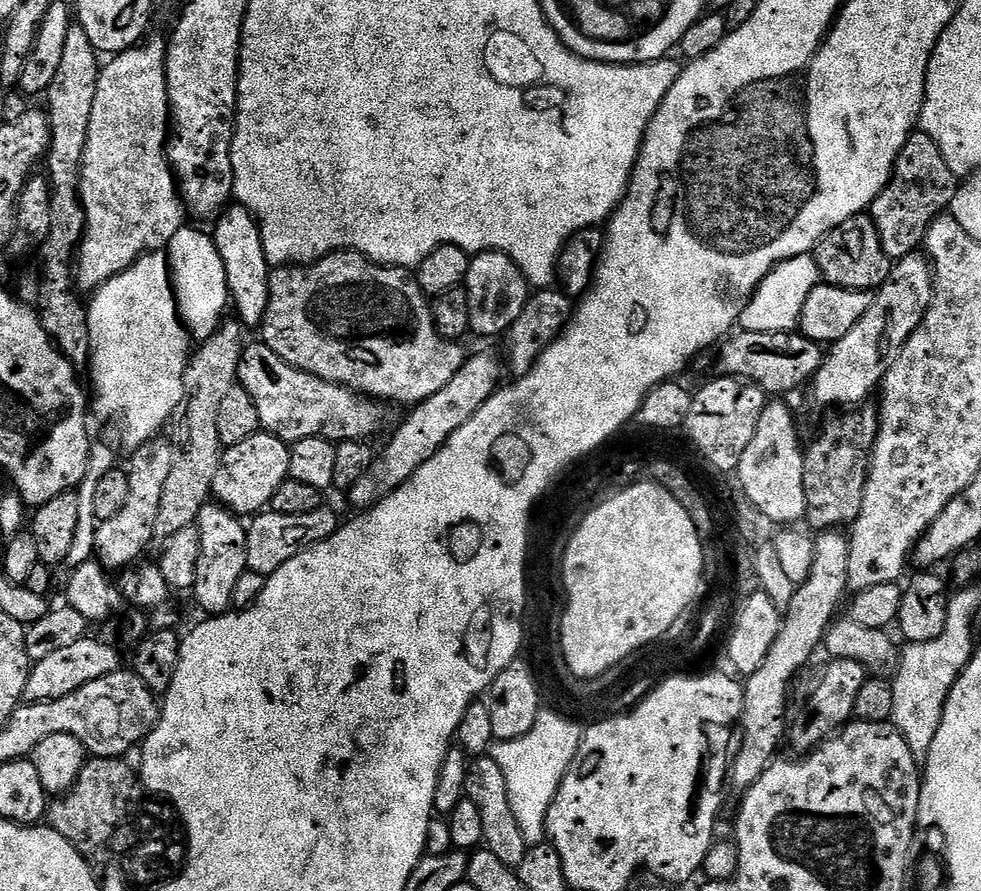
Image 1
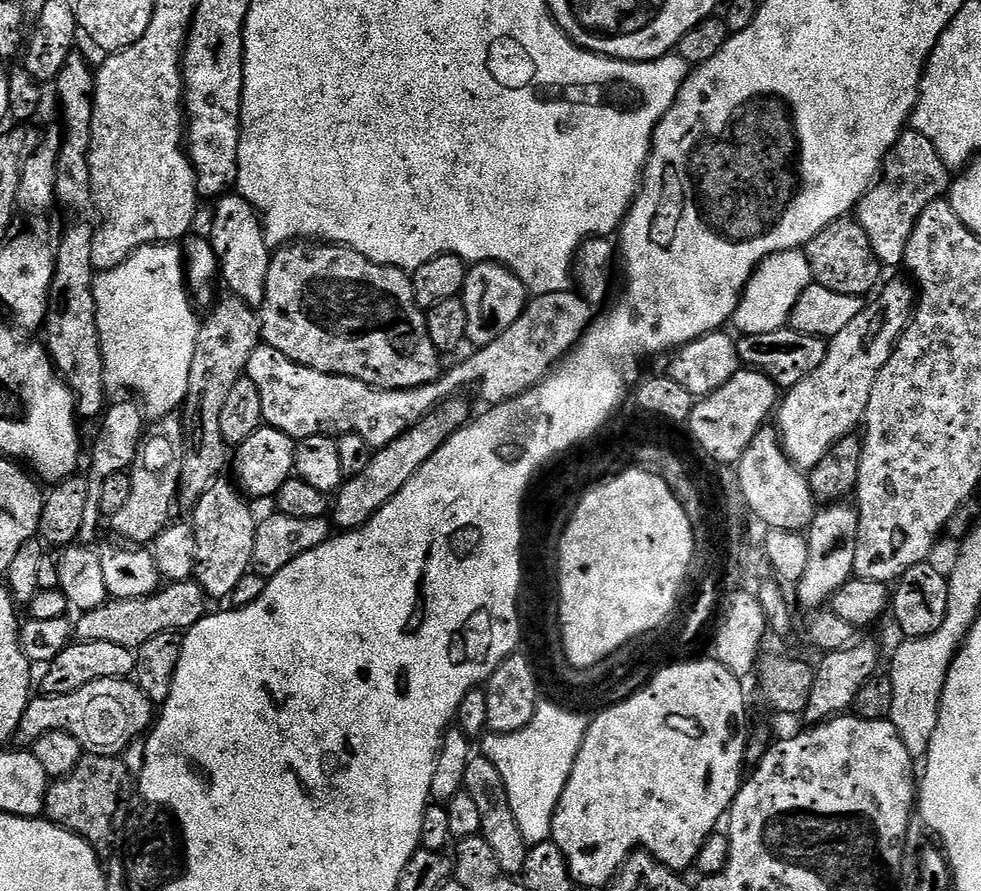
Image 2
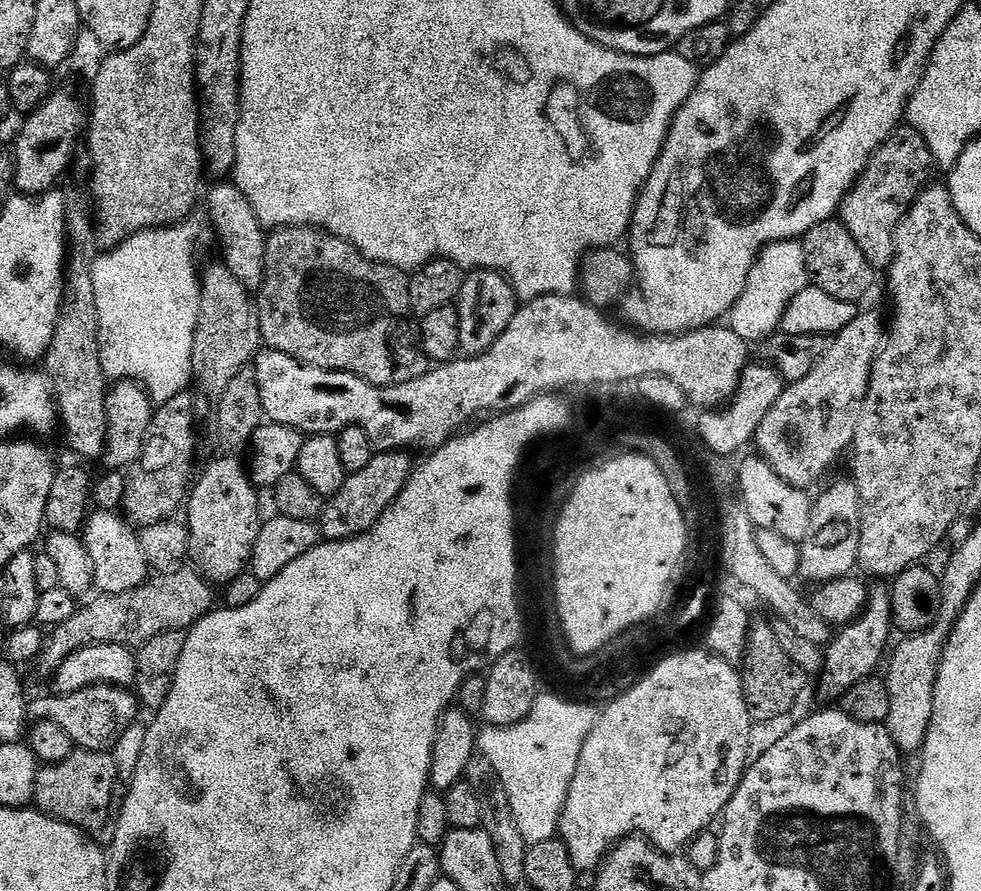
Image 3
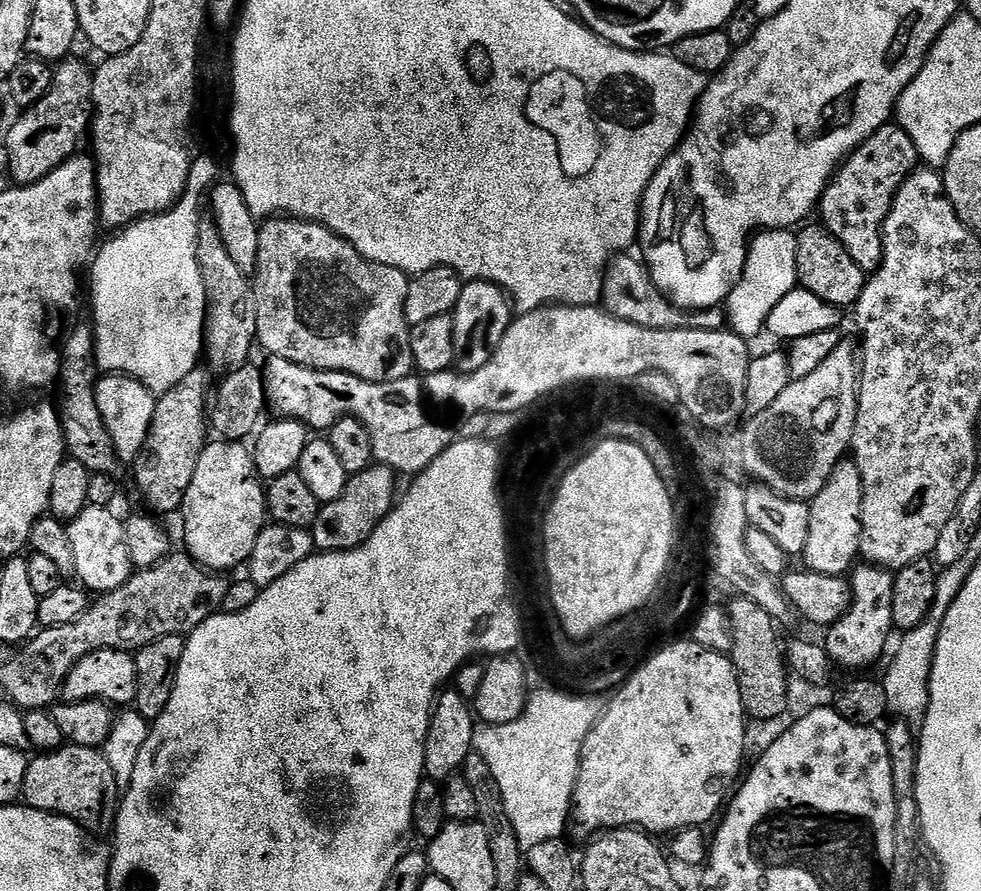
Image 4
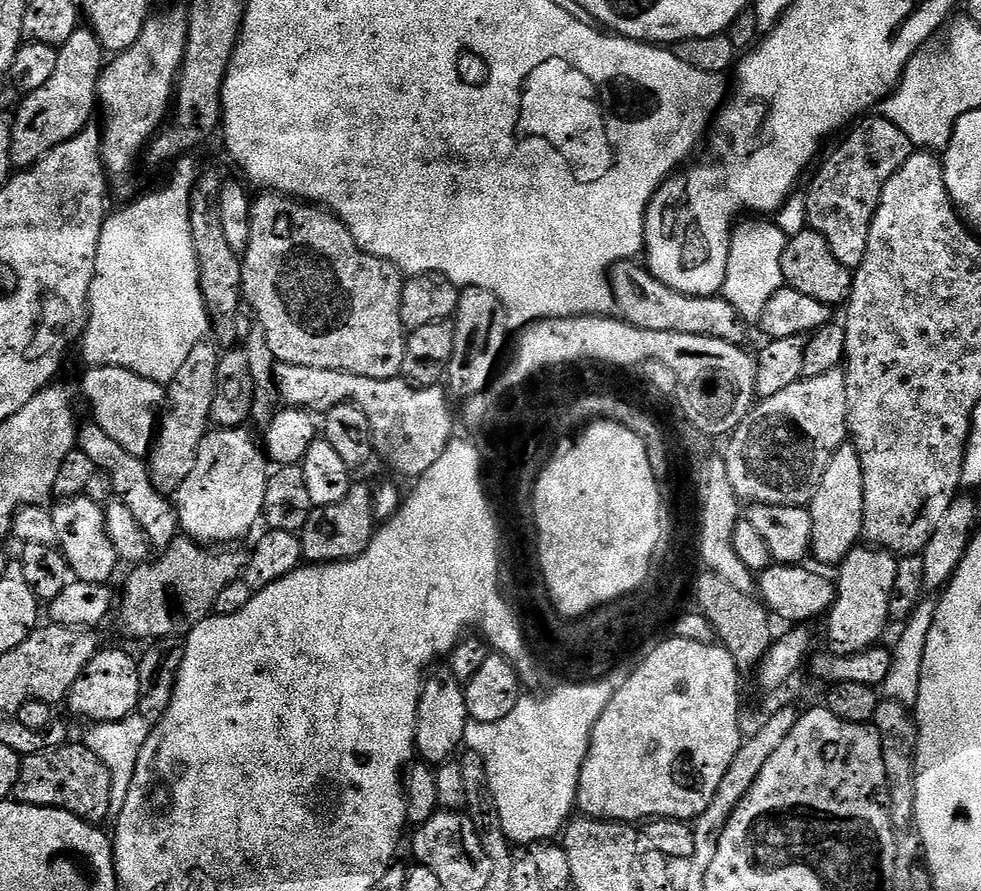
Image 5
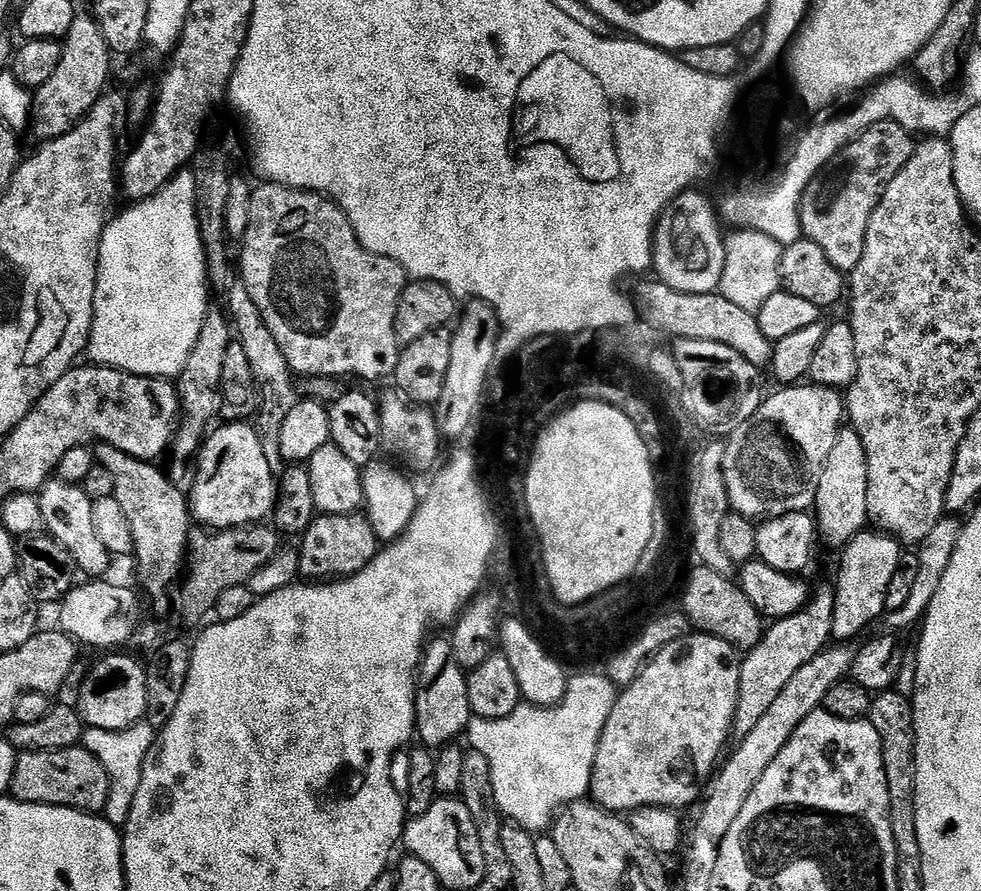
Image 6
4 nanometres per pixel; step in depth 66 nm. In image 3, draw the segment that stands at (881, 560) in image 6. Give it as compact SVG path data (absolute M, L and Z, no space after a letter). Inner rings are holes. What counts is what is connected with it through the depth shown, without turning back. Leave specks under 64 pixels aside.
M876 582L869 587L864 613L854 622L843 625L823 649L824 667L818 675L819 699L838 702L844 697L846 690L850 690L850 686L875 677L876 667L880 663L880 667L885 663L886 653L889 651L888 639L891 636L894 636L892 593L887 583ZM884 651L886 651L885 656Z

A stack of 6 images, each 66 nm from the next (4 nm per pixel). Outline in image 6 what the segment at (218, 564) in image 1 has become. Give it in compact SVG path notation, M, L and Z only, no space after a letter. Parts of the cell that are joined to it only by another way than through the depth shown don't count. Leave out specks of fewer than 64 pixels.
M224 422L219 426L207 433L195 461L196 477L192 480L192 492L187 493L193 521L208 530L241 528L267 521L276 506L278 482L274 469L266 462L266 452L255 427L248 422Z

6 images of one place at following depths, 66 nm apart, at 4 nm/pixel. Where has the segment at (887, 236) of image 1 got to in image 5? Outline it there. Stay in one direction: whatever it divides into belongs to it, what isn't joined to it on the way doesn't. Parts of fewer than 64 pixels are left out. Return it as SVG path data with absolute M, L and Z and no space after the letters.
M865 119L856 126L861 128L853 127L839 141L841 144L817 170L808 188L808 197L802 200L807 227L822 234L838 262L853 270L859 268L866 258L870 226L880 206L880 195L884 187L912 157L914 151L912 140L906 138L906 134L902 134L894 122L875 119Z

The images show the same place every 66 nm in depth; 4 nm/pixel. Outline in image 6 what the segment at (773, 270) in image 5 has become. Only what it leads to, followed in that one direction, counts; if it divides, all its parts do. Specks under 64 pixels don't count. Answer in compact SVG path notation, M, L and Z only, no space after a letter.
M735 229L725 237L723 274L719 293L734 305L750 313L760 310L771 294L781 289L780 258L782 246L761 232Z

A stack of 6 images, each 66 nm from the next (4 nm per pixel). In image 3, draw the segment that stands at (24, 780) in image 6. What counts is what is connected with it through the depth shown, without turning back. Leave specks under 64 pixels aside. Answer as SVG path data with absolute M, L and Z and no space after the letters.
M74 750L62 762L41 767L36 773L32 795L35 811L52 820L69 824L83 832L95 844L111 845L118 830L121 803L122 781L118 774L116 757L111 751Z

